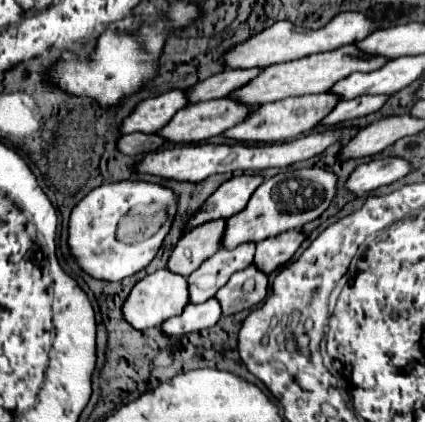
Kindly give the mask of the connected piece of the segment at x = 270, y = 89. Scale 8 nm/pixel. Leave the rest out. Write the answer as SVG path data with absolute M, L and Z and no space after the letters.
M349 44L343 48L335 48L329 52L321 52L315 56L305 56L303 60L291 60L287 64L273 64L271 68L265 68L255 80L251 80L251 84L245 84L245 88L237 88L235 92L231 92L231 100L239 100L241 104L249 104L249 106L261 106L265 102L277 102L283 100L287 96L305 96L305 94L321 94L327 92L337 80L353 74L353 72L371 72L381 68L383 64L387 64L387 58L369 58L359 54L359 50Z

